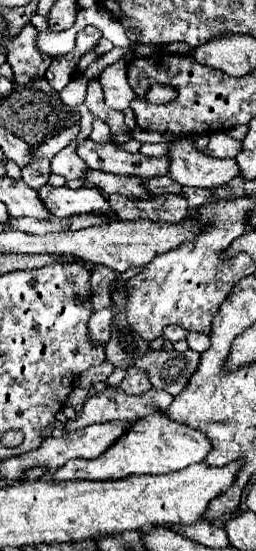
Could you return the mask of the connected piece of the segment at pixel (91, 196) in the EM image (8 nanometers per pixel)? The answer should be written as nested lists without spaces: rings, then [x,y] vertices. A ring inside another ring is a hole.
[[[44,184],[38,190],[38,196],[44,200],[42,204],[60,218],[68,218],[72,214],[86,214],[86,212],[102,212],[108,216],[114,216],[114,210],[110,208],[108,200],[100,194],[94,186],[82,186],[78,190],[72,190],[68,186],[50,186]]]

